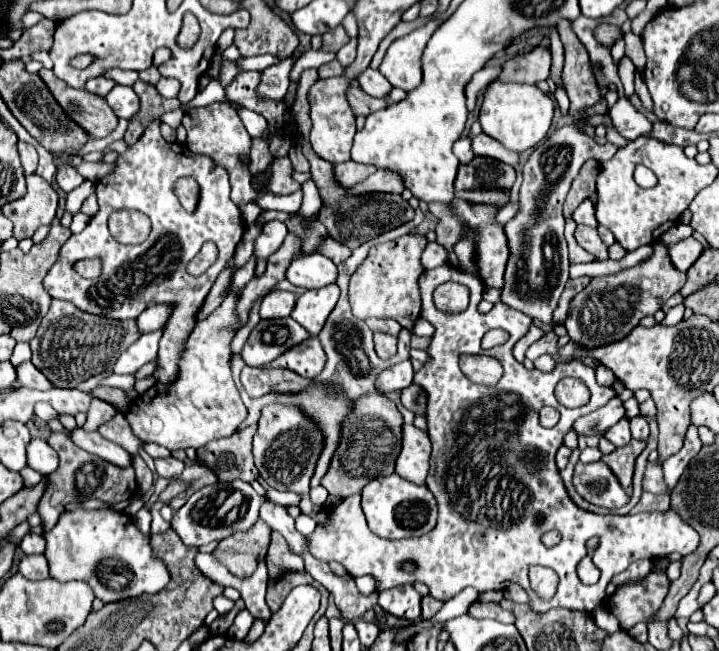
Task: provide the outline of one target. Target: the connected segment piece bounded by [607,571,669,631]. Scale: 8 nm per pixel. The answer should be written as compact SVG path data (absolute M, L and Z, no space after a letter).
M651 571L643 583L619 585L609 597L607 611L619 619L623 631L629 631L639 621L647 623L661 607L669 591L669 579L665 573Z

